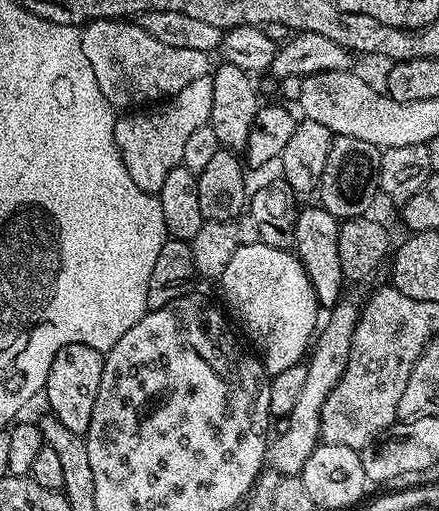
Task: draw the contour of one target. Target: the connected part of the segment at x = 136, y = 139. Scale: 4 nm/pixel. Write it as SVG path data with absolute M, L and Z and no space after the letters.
M206 74L198 77L198 81L190 81L182 93L163 100L159 105L136 109L117 118L114 141L134 185L143 187L151 195L159 192L160 186L166 182L166 173L182 164L182 149L194 129L209 126L210 105L213 103L214 85L211 74Z

